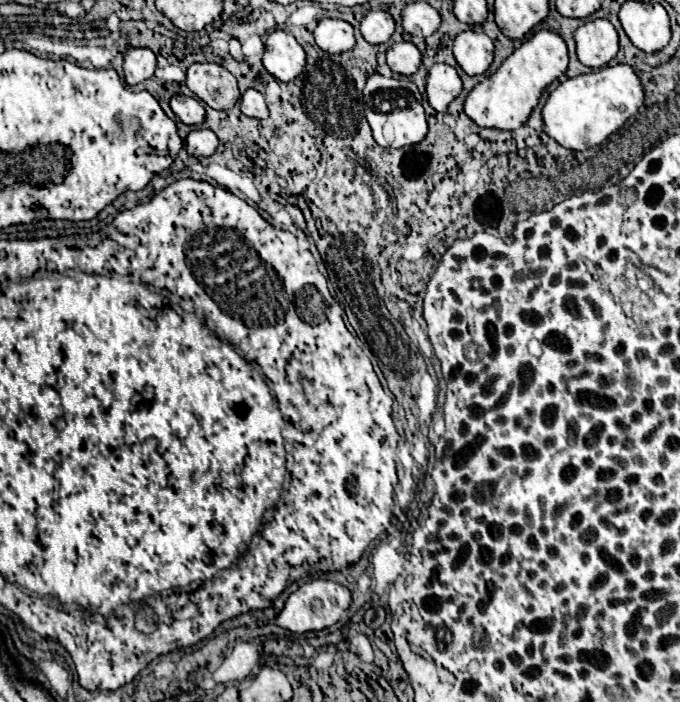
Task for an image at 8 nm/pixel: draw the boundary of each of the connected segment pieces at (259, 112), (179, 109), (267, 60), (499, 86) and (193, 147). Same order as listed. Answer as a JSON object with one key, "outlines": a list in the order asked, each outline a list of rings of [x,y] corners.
{"outlines":[[[[248,88],[242,94],[240,106],[242,106],[242,112],[246,116],[252,116],[252,118],[266,118],[268,116],[268,108],[266,108],[264,96],[262,96],[262,92],[258,92],[254,88]]],[[[176,94],[172,96],[170,100],[170,108],[172,112],[188,126],[198,126],[202,124],[206,112],[202,108],[202,104],[196,100],[196,98],[190,98],[190,96],[184,96],[184,94]]],[[[274,30],[264,46],[266,50],[262,56],[262,64],[274,78],[292,82],[304,70],[306,54],[292,34]]],[[[538,30],[520,48],[516,48],[494,74],[486,76],[468,92],[464,98],[464,112],[482,128],[516,130],[528,120],[528,114],[536,106],[542,90],[562,76],[566,68],[568,50],[564,40],[550,30]]],[[[194,128],[188,136],[186,136],[186,150],[188,154],[196,156],[196,158],[206,158],[212,156],[214,150],[218,146],[218,138],[212,130],[206,128]]]]}

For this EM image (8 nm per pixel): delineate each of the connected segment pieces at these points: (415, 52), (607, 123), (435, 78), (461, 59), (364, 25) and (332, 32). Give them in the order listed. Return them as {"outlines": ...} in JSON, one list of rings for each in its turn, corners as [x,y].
{"outlines":[[[[412,42],[392,44],[386,52],[386,62],[392,68],[392,72],[404,74],[404,76],[414,74],[420,66],[420,60],[422,60],[422,54]]],[[[626,64],[604,66],[598,72],[566,78],[550,92],[542,108],[544,134],[568,150],[586,150],[588,146],[602,144],[638,110],[642,102],[644,92],[640,80],[632,66]]],[[[434,64],[428,70],[426,96],[428,96],[428,104],[434,110],[444,112],[448,108],[448,104],[460,94],[460,90],[462,90],[462,82],[452,66]]],[[[470,28],[456,36],[452,52],[456,62],[468,76],[478,76],[488,70],[494,54],[494,44],[484,32]]],[[[370,10],[360,22],[360,34],[370,44],[384,44],[394,34],[394,20],[384,10]]],[[[322,18],[314,30],[316,44],[328,54],[340,54],[354,48],[354,30],[344,20]]]]}

